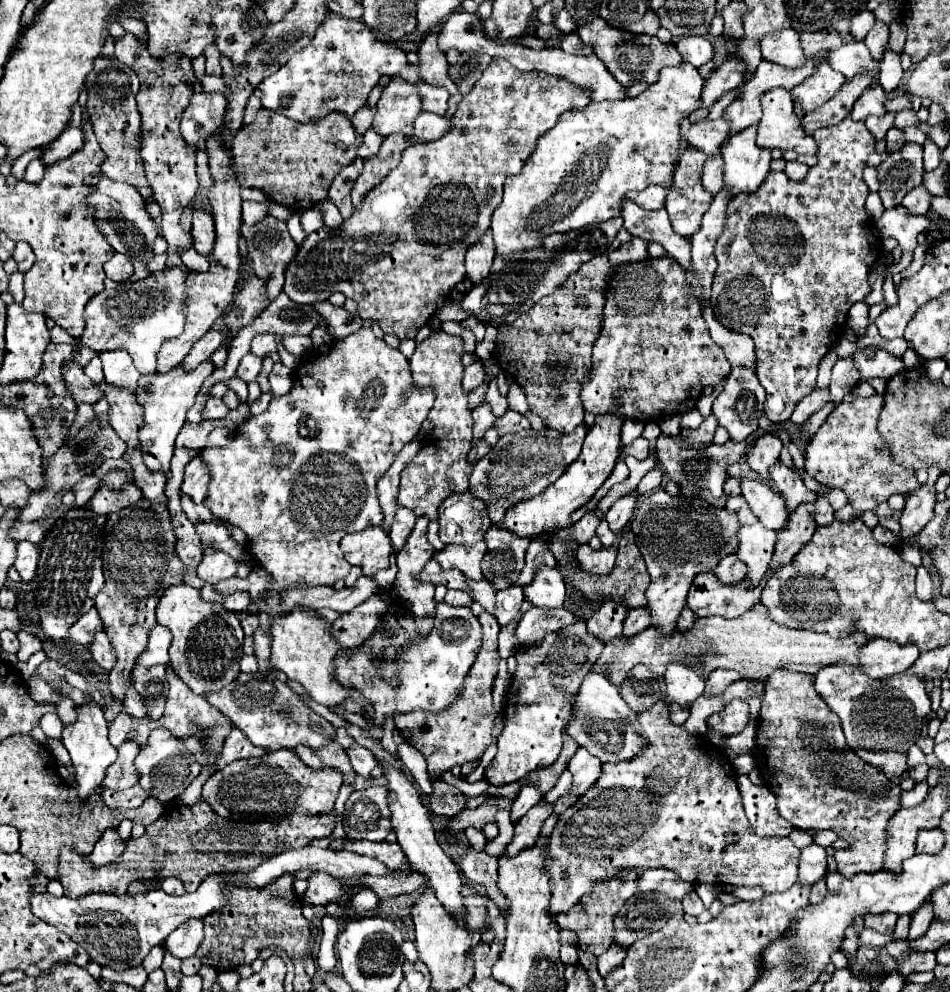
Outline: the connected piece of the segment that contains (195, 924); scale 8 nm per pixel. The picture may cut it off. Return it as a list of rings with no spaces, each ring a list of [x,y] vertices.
[[[199,919],[185,921],[175,931],[171,931],[171,935],[165,939],[167,949],[179,959],[193,957],[201,941],[203,941],[203,921]]]

